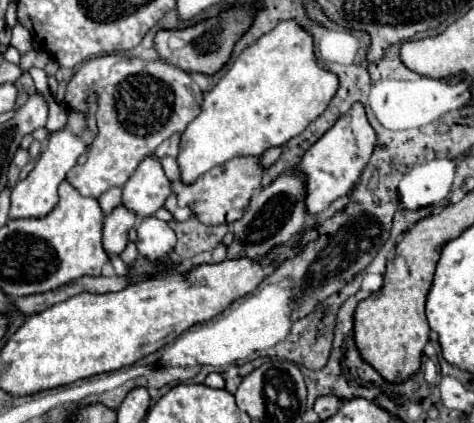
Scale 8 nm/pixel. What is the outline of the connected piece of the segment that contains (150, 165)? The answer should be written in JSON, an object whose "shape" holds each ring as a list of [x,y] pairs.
{"shape":[[[150,156],[136,168],[136,174],[132,174],[122,190],[122,206],[134,212],[138,218],[148,218],[164,206],[170,194],[170,182],[160,162]]]}

